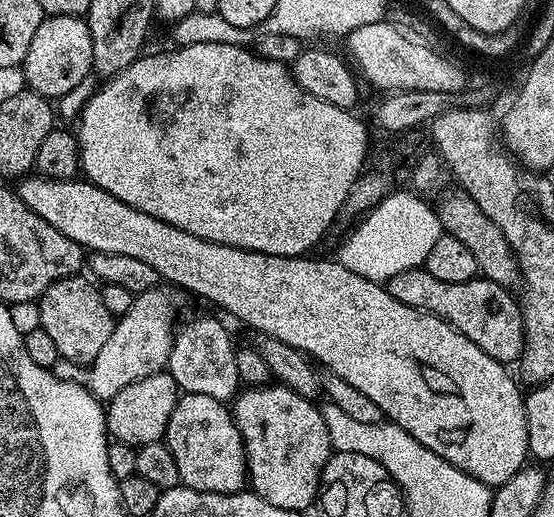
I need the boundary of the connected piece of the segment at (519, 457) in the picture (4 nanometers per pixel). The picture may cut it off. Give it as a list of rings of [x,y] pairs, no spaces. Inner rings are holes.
[[[28,175],[19,182],[19,185],[18,192],[22,203],[26,203],[26,207],[30,207],[39,217],[46,219],[46,223],[50,223],[50,227],[58,227],[58,231],[62,231],[62,235],[66,235],[66,239],[70,239],[80,246],[81,249],[91,251],[92,253],[130,255],[130,259],[142,259],[142,263],[150,263],[150,267],[154,267],[154,271],[158,271],[158,275],[165,282],[173,281],[174,284],[181,285],[184,289],[190,289],[194,293],[201,293],[202,296],[209,297],[214,304],[221,305],[226,312],[233,313],[236,317],[241,317],[246,324],[253,325],[260,333],[265,333],[263,335],[265,338],[275,338],[275,340],[289,345],[291,349],[303,351],[317,366],[323,367],[325,365],[328,368],[327,372],[331,376],[346,379],[346,383],[350,383],[350,387],[358,387],[358,391],[362,391],[362,395],[366,395],[366,399],[370,399],[384,412],[385,418],[391,424],[402,427],[410,435],[414,435],[414,439],[418,439],[418,443],[422,443],[422,447],[430,447],[430,451],[434,451],[434,455],[442,455],[442,459],[446,459],[454,467],[466,471],[484,485],[495,487],[506,483],[518,470],[525,468],[527,461],[524,460],[529,460],[530,457],[528,452],[526,411],[524,410],[525,394],[523,392],[520,393],[519,387],[516,386],[517,378],[515,376],[512,378],[504,370],[507,369],[505,362],[486,355],[486,351],[482,351],[482,347],[478,347],[478,343],[466,339],[466,335],[462,335],[462,331],[458,331],[440,317],[435,317],[432,313],[425,313],[423,309],[415,309],[404,301],[394,299],[394,295],[390,295],[388,288],[381,282],[371,281],[354,271],[350,271],[336,259],[332,259],[332,261],[315,261],[314,258],[310,257],[311,255],[276,257],[272,253],[256,253],[252,249],[230,247],[222,243],[214,243],[210,239],[202,239],[198,235],[190,235],[190,231],[182,231],[182,227],[174,227],[154,215],[146,215],[146,211],[138,211],[134,207],[122,203],[114,195],[110,195],[106,190],[98,188],[98,186],[93,185],[87,179],[57,181],[55,177]]]

